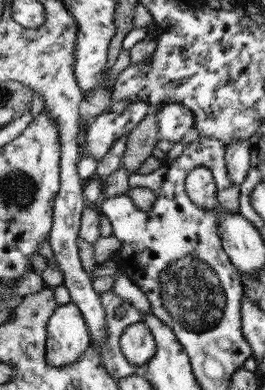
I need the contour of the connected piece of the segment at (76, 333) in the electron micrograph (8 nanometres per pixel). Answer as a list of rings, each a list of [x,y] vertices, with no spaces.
[[[74,302],[59,305],[47,325],[46,355],[54,368],[76,362],[91,345],[83,312]]]

